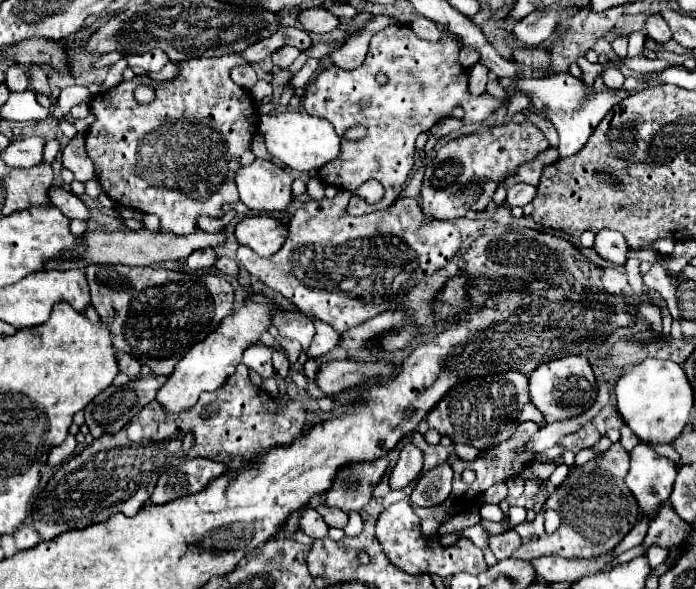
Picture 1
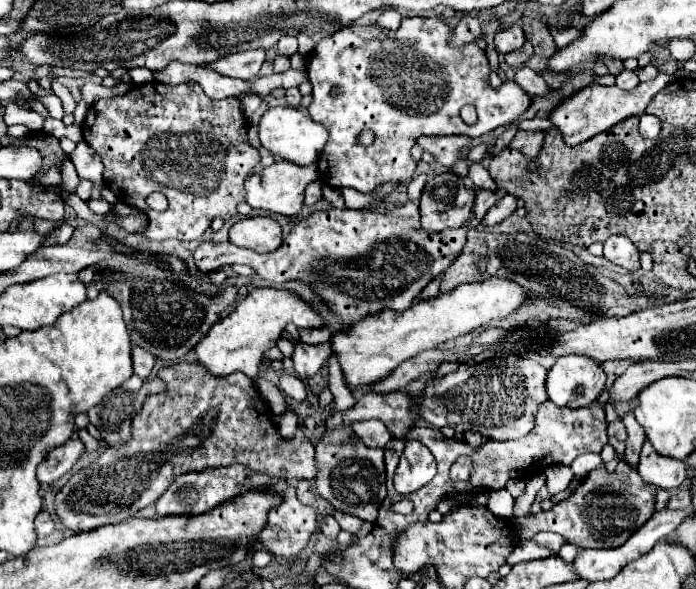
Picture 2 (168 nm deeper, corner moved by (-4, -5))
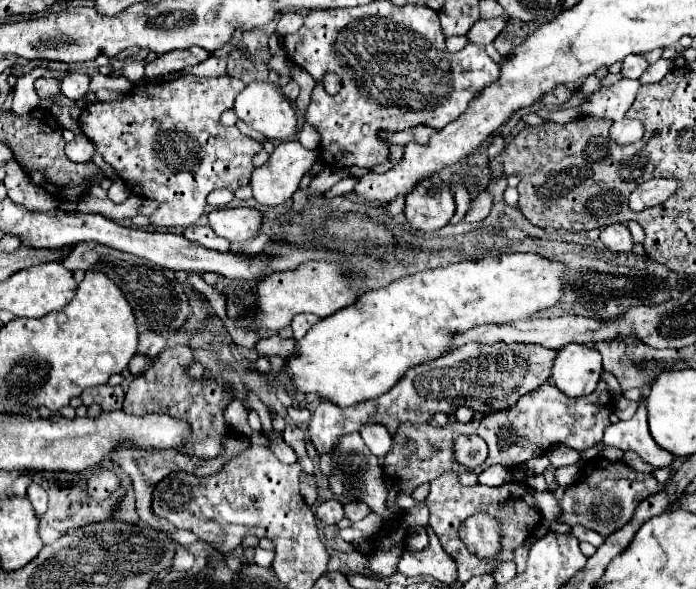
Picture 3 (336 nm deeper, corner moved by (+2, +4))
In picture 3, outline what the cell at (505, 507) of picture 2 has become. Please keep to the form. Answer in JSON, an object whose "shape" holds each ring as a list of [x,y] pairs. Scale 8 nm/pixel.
{"shape":[[[492,465],[488,471],[482,471],[478,475],[478,483],[480,485],[488,485],[488,487],[498,487],[498,485],[504,485],[504,483],[510,483],[514,481],[512,477],[512,471],[510,469],[504,469],[502,465]]]}

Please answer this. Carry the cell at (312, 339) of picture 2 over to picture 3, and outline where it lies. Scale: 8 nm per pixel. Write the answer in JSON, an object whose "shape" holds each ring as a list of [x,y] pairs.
{"shape":[[[296,315],[294,319],[292,319],[292,329],[294,329],[294,339],[296,341],[300,341],[300,337],[304,337],[306,333],[308,333],[308,329],[312,327],[312,325],[316,325],[320,321],[320,317],[316,317],[316,315]]]}

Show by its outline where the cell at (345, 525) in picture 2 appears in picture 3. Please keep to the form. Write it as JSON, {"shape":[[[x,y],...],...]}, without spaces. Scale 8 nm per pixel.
{"shape":[[[352,499],[352,501],[346,501],[346,503],[344,503],[344,513],[346,513],[346,519],[350,519],[352,523],[356,523],[356,521],[364,519],[364,517],[370,513],[370,509],[368,509],[368,505],[364,505],[362,501]]]}

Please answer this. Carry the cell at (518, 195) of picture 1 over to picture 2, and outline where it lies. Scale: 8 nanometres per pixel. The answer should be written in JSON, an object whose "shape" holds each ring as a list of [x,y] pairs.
{"shape":[[[506,194],[498,204],[494,204],[494,206],[486,212],[486,216],[484,216],[482,224],[484,224],[484,226],[500,224],[500,222],[502,222],[504,218],[508,218],[514,210],[516,210],[516,196]]]}

